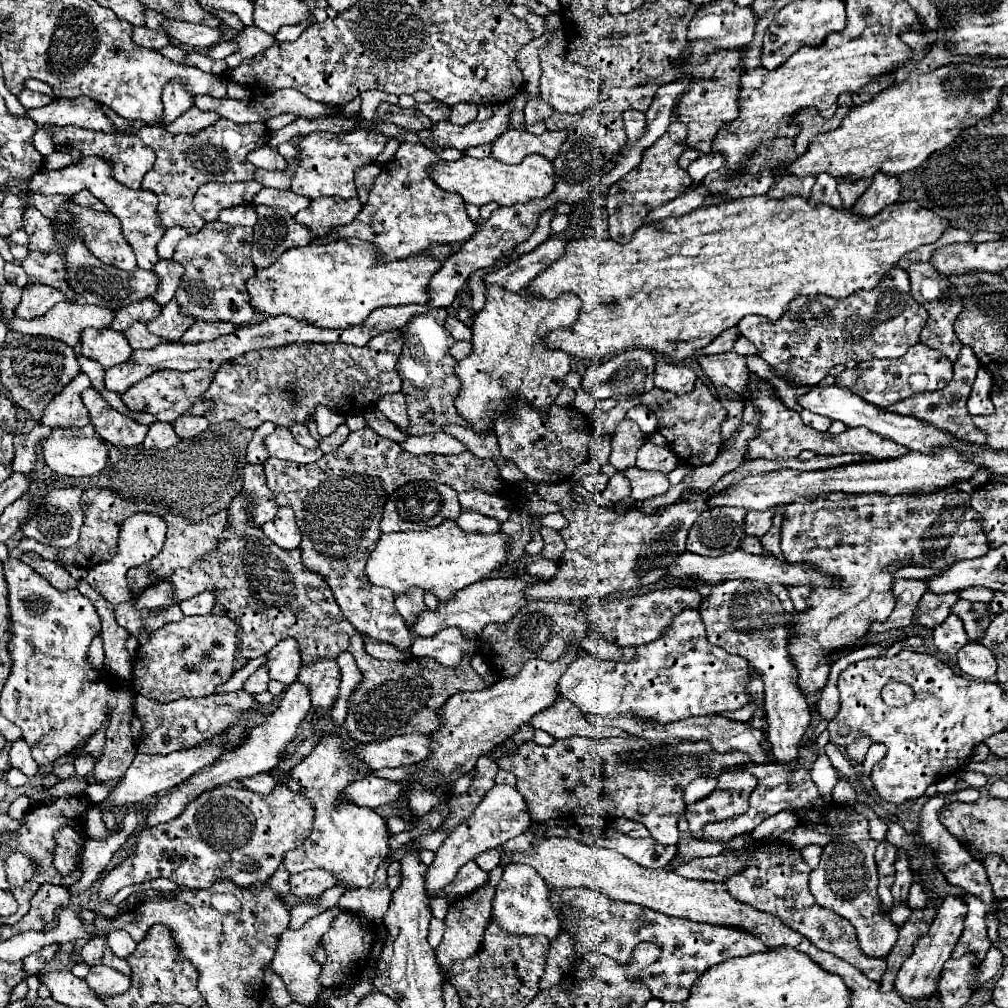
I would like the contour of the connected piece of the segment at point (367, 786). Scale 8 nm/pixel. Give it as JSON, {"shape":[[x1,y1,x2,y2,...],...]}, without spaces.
{"shape":[[366,775,364,779,358,779,356,783,350,783,344,789,346,799,352,799,354,803,372,809,400,799,402,793,404,793,404,785,400,781,388,781,374,775]]}

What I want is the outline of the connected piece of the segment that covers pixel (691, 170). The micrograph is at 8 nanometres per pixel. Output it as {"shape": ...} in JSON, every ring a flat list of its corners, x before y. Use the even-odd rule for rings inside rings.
{"shape":[[708,153,708,155,698,157,686,171,688,171,688,175,692,177,692,181,698,183,697,181,704,179,708,173,718,171,722,165,724,165,724,159,720,159,720,155,716,155,716,153]]}

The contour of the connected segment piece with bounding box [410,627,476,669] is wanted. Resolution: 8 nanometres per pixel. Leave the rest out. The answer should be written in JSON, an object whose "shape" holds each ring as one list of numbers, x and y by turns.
{"shape":[[452,627,434,637,414,639,410,653,414,653,414,657,430,657,448,669,456,669,464,655,476,653,476,641,468,639,458,627]]}

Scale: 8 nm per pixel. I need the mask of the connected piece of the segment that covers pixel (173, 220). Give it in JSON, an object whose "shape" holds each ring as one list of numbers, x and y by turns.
{"shape":[[218,119,212,127,206,127,204,131,196,135,172,135,164,127,128,127,130,135,136,135,142,139,148,147,154,149,156,161,153,168,144,175,142,189,150,189,158,195,158,215,166,229,180,225,186,227,188,233,200,231,206,221,194,211,192,199,200,185,208,181,222,181,222,183,234,183,234,181,248,181,254,179,256,167,246,159,246,155,258,147,264,147,268,141,268,129,264,123,252,123,252,125,236,125,226,119]]}

